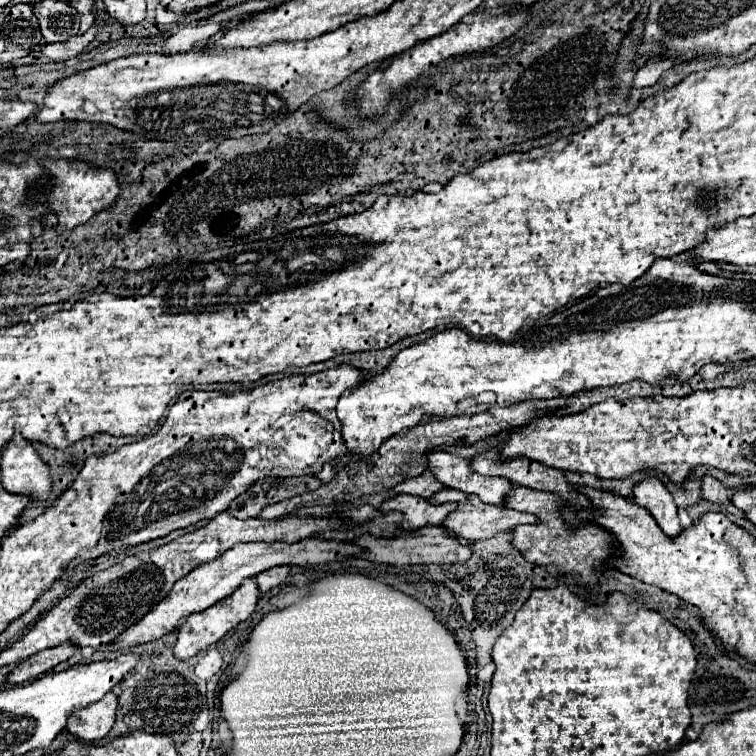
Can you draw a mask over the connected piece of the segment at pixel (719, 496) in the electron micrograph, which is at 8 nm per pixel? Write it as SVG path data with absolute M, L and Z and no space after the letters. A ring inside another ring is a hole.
M706 474L706 476L702 478L702 498L704 498L704 500L710 500L710 502L714 502L714 504L718 504L718 506L722 506L726 512L730 512L730 514L734 514L734 516L744 516L742 510L738 510L738 508L732 506L726 488L724 488L716 478L712 478L710 474Z

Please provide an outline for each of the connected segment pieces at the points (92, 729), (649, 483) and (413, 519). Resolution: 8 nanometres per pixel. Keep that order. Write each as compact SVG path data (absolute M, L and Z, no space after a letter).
M108 692L102 700L92 702L82 710L74 710L74 714L70 714L68 718L66 730L84 742L102 740L116 720L116 708L118 698Z
M646 476L642 482L638 482L632 488L632 500L646 508L668 536L676 536L682 530L674 498L658 476Z
M398 494L390 500L384 500L380 510L382 512L390 512L390 510L398 510L404 514L404 518L412 524L414 530L422 528L422 526L440 526L442 520L454 510L454 504L430 504L428 500L420 498L420 496L410 496L410 494Z

